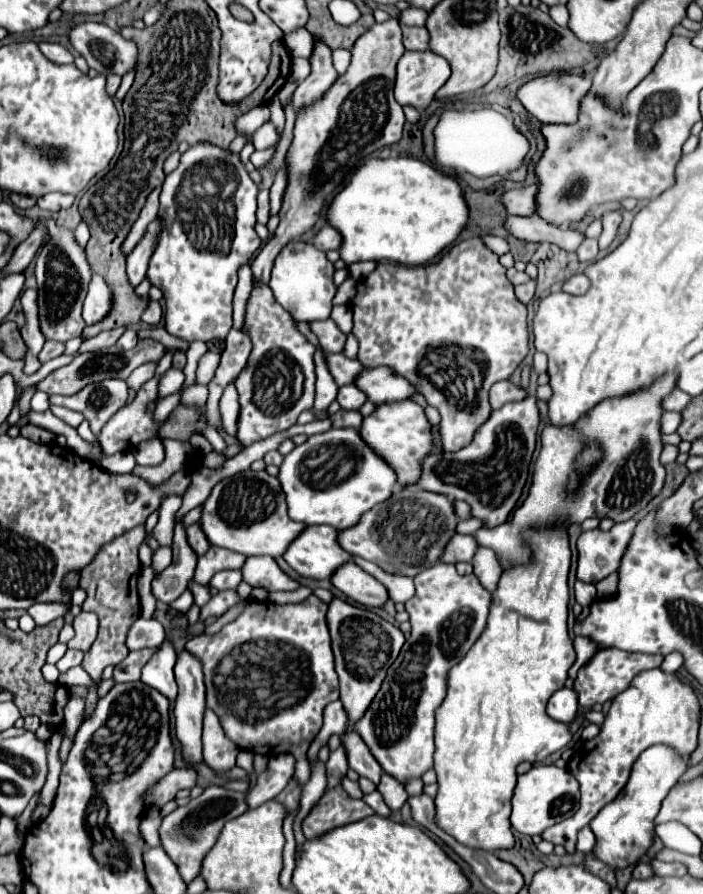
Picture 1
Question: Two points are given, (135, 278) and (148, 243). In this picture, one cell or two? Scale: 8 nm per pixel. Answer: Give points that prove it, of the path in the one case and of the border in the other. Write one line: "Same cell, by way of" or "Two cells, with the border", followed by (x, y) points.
Same cell, by way of (137, 277)

